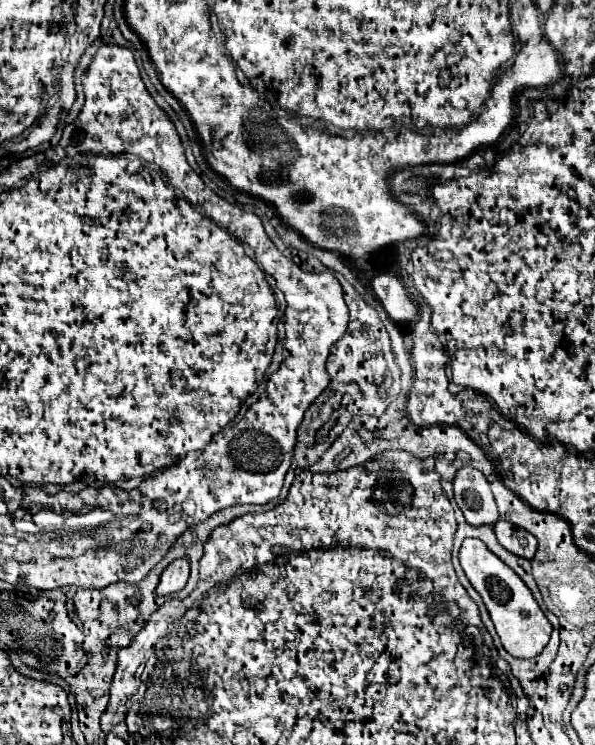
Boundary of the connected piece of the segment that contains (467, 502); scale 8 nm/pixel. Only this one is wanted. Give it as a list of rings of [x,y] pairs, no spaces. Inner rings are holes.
[[[470,465],[458,469],[454,477],[454,499],[464,519],[474,527],[492,525],[492,521],[498,519],[498,509],[484,473]]]

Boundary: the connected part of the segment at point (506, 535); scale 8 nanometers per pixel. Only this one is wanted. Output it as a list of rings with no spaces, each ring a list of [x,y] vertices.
[[[500,519],[494,523],[494,533],[500,541],[502,547],[506,547],[508,551],[512,551],[518,557],[524,559],[532,559],[536,553],[536,537],[530,535],[528,531]]]

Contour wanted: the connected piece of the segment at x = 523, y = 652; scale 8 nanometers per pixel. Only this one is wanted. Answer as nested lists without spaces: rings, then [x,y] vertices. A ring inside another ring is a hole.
[[[464,539],[460,547],[460,565],[472,587],[480,593],[504,649],[518,659],[532,659],[540,655],[550,639],[552,625],[534,601],[526,583],[478,539]]]

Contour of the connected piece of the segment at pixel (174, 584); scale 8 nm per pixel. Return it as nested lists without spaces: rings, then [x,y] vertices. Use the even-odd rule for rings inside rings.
[[[186,557],[172,561],[172,563],[164,569],[164,573],[162,573],[162,577],[160,577],[158,593],[168,595],[168,593],[174,593],[174,591],[182,589],[182,587],[186,585],[188,575],[190,575],[190,563],[188,563]]]

